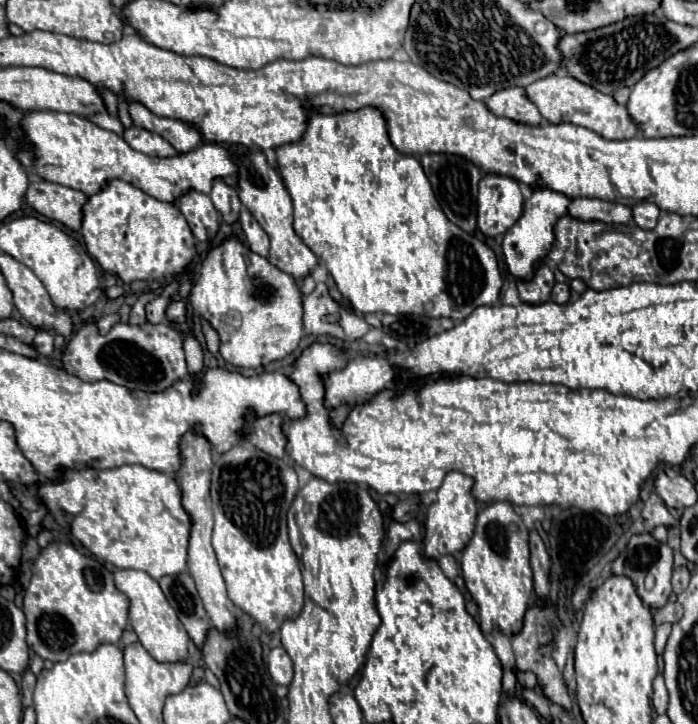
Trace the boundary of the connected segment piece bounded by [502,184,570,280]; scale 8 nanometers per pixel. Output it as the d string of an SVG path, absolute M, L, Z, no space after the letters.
M538 184L532 186L532 196L524 204L524 212L518 218L518 222L504 234L502 250L504 260L508 264L510 274L516 280L532 280L532 272L546 260L548 248L552 248L552 228L556 226L556 220L568 212L568 196L562 192L554 192L548 188L542 188Z

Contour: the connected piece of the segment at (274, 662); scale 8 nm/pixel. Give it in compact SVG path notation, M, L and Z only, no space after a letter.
M272 648L272 652L268 654L268 670L276 684L288 686L292 682L292 660L284 648Z

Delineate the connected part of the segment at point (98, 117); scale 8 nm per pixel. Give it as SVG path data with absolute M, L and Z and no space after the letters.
M104 112L104 114L94 114L90 120L96 122L100 128L112 130L112 132L116 132L116 134L122 134L122 132L124 132L124 126L120 124L120 120L114 118L114 116L110 116L110 114L106 114L106 112Z

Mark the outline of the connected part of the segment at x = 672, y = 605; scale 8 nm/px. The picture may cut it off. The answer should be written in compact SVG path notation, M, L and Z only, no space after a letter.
M668 602L664 608L652 610L652 614L654 614L654 622L656 622L656 624L662 624L662 622L674 624L674 622L678 622L680 616L682 616L682 606L680 606L678 602Z

